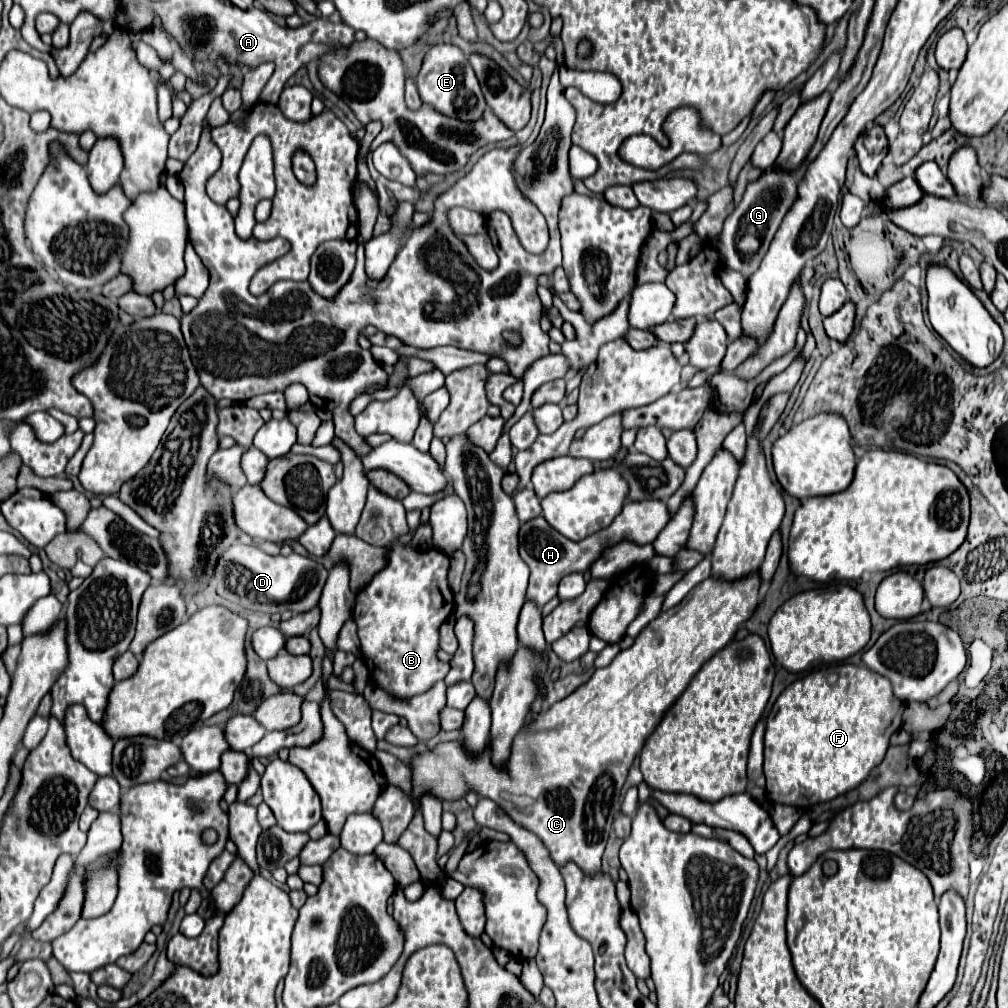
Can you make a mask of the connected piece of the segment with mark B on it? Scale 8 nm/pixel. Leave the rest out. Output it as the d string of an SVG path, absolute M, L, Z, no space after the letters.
M402 544L394 546L388 554L388 564L374 576L374 580L356 596L354 622L358 624L358 638L362 642L362 656L370 670L370 678L376 686L388 690L398 698L408 698L426 692L434 682L442 680L448 674L448 664L436 658L438 650L438 628L454 610L454 596L448 586L448 556L430 548L430 550L412 550Z

